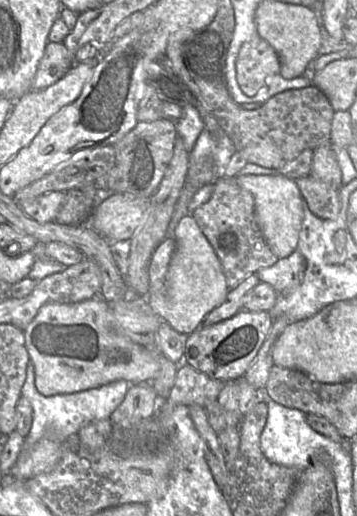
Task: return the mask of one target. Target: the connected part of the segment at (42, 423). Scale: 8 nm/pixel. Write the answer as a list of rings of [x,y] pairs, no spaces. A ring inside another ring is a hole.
[[[29,360],[26,380],[21,390],[21,395],[30,402],[33,410],[32,426],[26,438],[26,444],[28,446],[33,445],[46,433],[51,433],[59,441],[63,441],[69,436],[77,434],[81,427],[91,422],[108,419],[124,401],[129,386],[127,381],[118,380],[94,389],[46,397],[35,387],[34,366]]]

